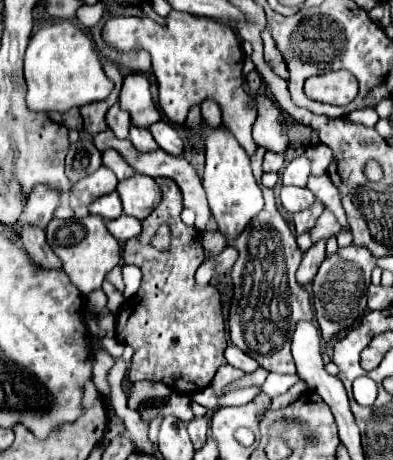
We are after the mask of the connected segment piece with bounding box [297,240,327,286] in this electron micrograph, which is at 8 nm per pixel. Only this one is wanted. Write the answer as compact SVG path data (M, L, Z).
M317 240L317 242L303 254L303 262L301 262L299 270L297 270L297 280L301 280L303 286L309 284L309 282L315 278L321 262L323 262L323 258L325 258L325 244L327 244L327 240Z

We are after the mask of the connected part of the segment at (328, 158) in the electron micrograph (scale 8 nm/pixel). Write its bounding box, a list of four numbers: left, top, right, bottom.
[305,144,333,176]

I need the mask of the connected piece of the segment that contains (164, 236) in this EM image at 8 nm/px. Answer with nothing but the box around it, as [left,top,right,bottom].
[153,226,171,252]

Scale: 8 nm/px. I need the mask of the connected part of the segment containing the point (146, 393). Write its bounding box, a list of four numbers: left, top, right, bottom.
[129,382,171,410]

